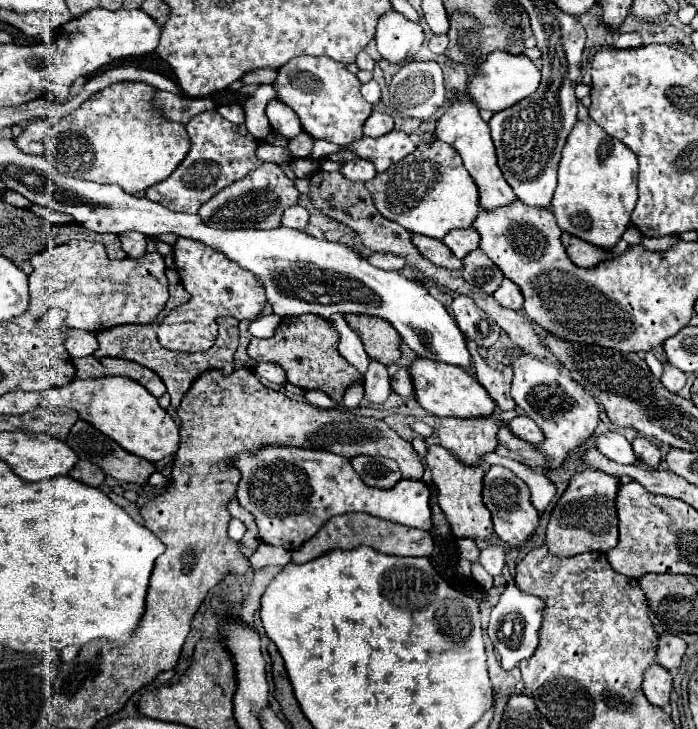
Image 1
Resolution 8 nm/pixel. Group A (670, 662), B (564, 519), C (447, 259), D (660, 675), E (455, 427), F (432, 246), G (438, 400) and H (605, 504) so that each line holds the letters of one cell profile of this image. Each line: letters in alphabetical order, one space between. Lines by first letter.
A
B H
C F
D
E
G

